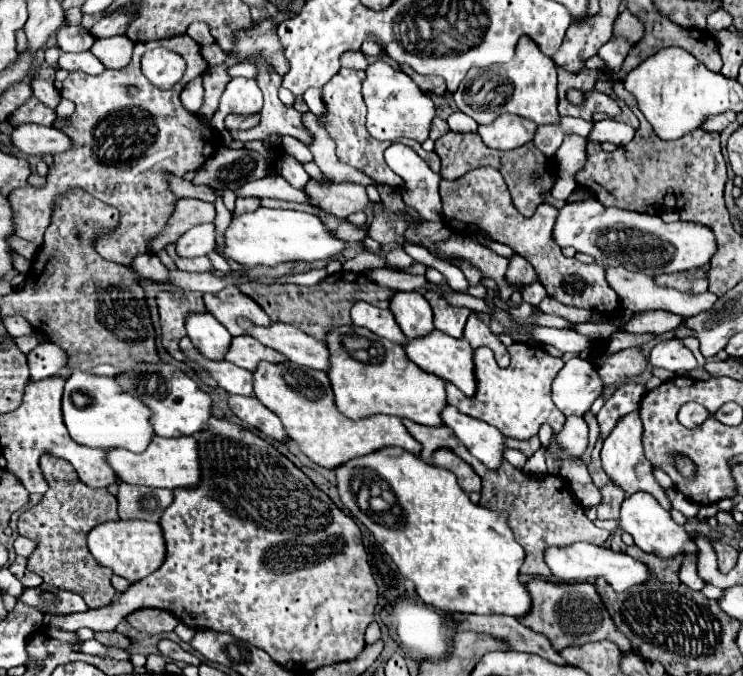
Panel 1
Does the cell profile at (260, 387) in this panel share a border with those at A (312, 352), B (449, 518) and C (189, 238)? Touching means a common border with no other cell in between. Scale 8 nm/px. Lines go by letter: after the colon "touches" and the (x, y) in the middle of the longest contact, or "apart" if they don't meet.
A: touches (307, 366)
B: touches (366, 455)
C: apart

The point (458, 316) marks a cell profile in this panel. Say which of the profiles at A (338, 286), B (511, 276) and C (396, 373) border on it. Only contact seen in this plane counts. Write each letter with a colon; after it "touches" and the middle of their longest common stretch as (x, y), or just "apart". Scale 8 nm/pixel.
A: apart
B: apart
C: apart

